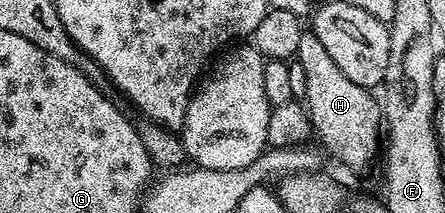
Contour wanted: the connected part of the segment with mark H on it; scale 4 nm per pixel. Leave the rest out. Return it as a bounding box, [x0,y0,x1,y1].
[297,31,384,169]

